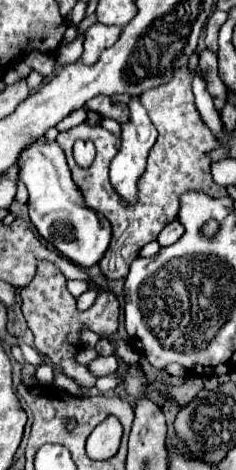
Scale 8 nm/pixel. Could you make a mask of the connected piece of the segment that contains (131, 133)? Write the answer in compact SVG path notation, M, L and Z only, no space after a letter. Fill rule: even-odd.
M134 97L128 105L130 105L130 121L126 125L122 125L122 145L120 145L118 155L110 163L110 183L126 205L134 205L138 201L136 199L138 197L138 179L144 175L146 157L148 157L148 151L152 149L152 145L156 143L158 131L152 125L146 109L140 105L138 97Z

